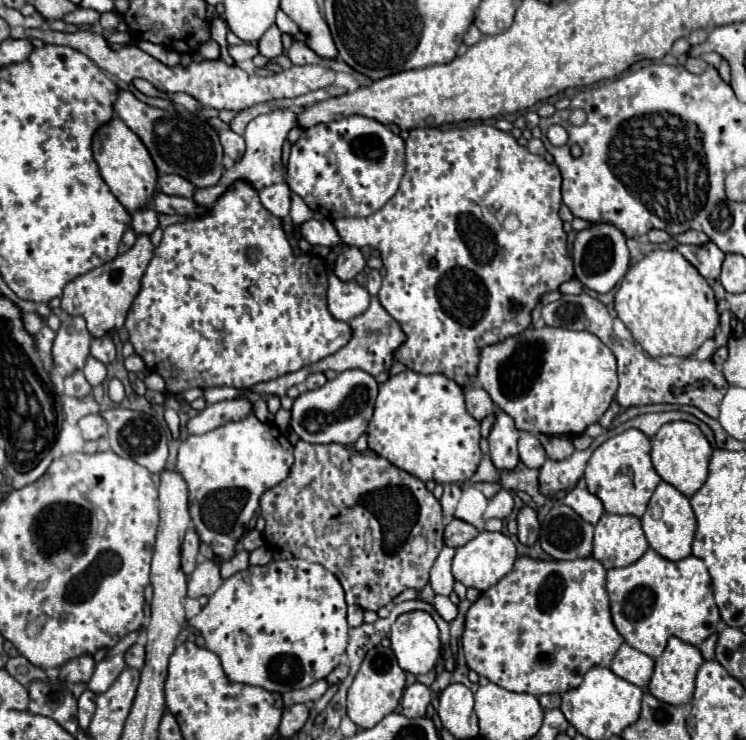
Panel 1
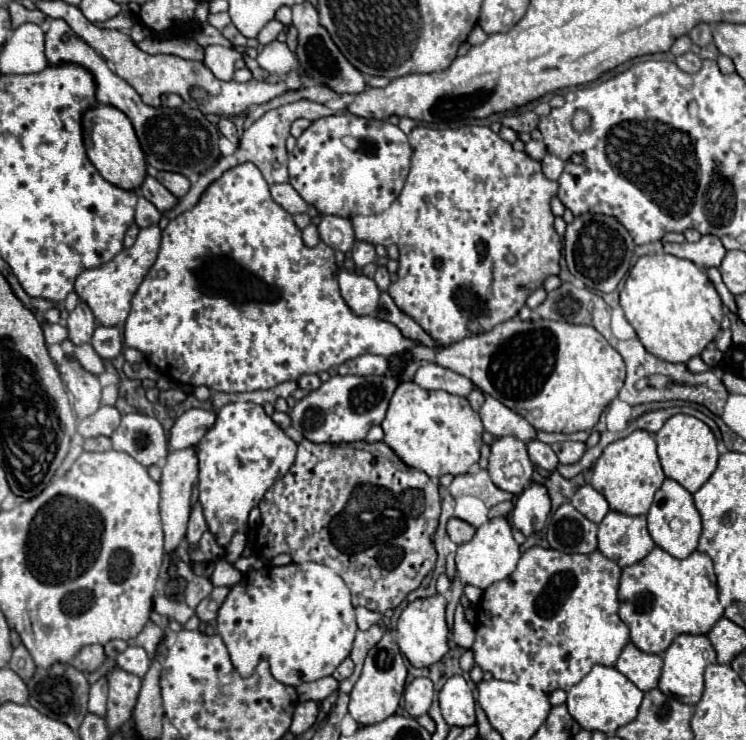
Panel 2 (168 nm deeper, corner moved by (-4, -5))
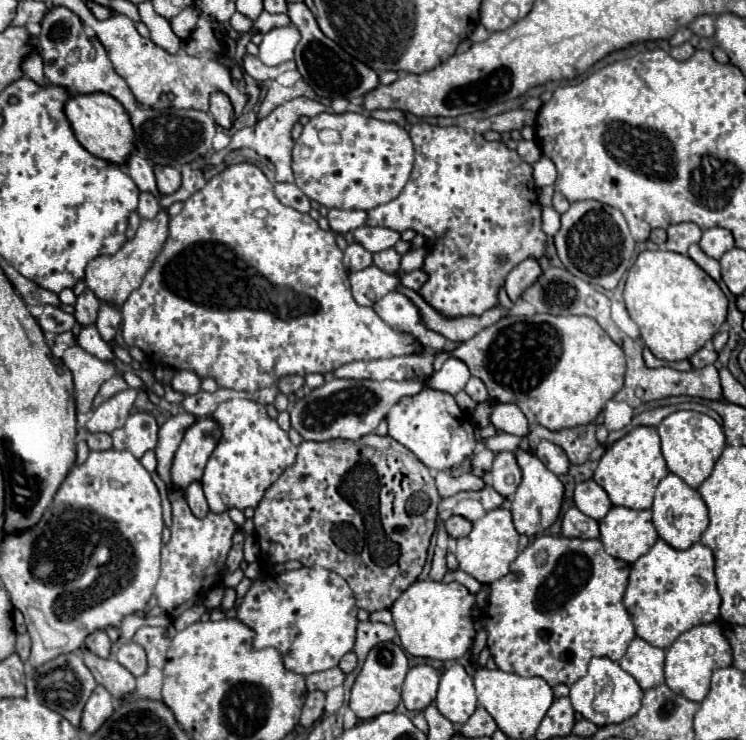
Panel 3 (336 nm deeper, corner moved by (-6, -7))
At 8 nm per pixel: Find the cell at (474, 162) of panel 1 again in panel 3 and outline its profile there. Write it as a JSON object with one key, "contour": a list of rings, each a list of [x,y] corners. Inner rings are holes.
{"contour":[[[420,122],[420,124],[414,124],[410,128],[410,138],[414,142],[414,152],[416,152],[416,160],[414,160],[414,168],[412,168],[412,174],[410,174],[410,180],[408,184],[404,186],[404,190],[400,192],[398,198],[390,200],[388,204],[380,204],[376,208],[372,208],[368,212],[368,220],[366,224],[368,226],[382,226],[382,228],[392,228],[392,230],[398,230],[398,232],[404,232],[408,228],[412,228],[414,232],[422,234],[426,238],[426,248],[428,248],[428,254],[426,254],[426,260],[424,260],[424,270],[430,274],[428,282],[420,288],[420,294],[444,316],[468,316],[468,314],[482,314],[486,312],[488,308],[494,308],[498,306],[498,288],[504,286],[504,278],[506,274],[518,264],[522,262],[524,258],[528,256],[534,256],[534,258],[540,258],[546,250],[546,234],[542,232],[540,228],[540,204],[538,204],[538,196],[536,196],[536,186],[534,186],[534,180],[532,180],[532,166],[526,164],[514,150],[506,148],[504,142],[490,142],[486,140],[484,136],[472,132],[472,130],[462,130],[458,126],[432,126],[432,124],[426,124],[426,122]]]}

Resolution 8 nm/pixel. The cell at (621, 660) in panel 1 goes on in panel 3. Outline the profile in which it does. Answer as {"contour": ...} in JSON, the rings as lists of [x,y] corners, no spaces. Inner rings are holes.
{"contour":[[[642,638],[632,640],[618,664],[636,678],[642,690],[664,684],[664,650],[648,644]]]}

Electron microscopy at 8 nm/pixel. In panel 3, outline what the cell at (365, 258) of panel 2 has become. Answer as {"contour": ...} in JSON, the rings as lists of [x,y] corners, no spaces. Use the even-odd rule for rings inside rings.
{"contour":[[[362,226],[356,228],[354,240],[362,244],[368,252],[380,252],[390,246],[394,246],[400,240],[400,232],[392,232],[390,228],[372,228],[372,226]]]}

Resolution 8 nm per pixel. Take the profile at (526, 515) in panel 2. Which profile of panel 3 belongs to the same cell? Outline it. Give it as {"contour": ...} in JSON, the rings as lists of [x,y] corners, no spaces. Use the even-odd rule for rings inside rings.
{"contour":[[[520,446],[514,450],[514,456],[516,456],[516,462],[522,470],[522,482],[514,494],[512,508],[510,508],[512,518],[514,518],[514,526],[516,526],[518,534],[538,536],[558,520],[560,508],[562,508],[562,498],[564,498],[564,486],[562,486],[560,478],[554,472],[550,472],[530,448]]]}

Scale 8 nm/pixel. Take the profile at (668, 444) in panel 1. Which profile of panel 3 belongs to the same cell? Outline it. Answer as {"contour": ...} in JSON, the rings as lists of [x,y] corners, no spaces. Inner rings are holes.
{"contour":[[[678,410],[666,416],[658,424],[658,434],[662,438],[662,454],[666,458],[668,470],[680,476],[692,488],[698,488],[710,476],[716,460],[726,448],[726,436],[722,432],[722,426],[714,418],[694,410]]]}

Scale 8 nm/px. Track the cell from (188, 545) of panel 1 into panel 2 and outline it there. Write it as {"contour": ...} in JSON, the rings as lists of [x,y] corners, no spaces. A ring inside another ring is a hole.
{"contour":[[[196,504],[190,514],[190,522],[188,522],[188,534],[186,534],[188,546],[198,546],[198,538],[202,538],[204,532],[206,532],[206,520],[202,516],[200,504]]]}

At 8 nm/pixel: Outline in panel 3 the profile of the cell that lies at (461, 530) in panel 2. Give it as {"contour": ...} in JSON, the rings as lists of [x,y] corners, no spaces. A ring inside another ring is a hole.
{"contour":[[[450,516],[444,524],[446,524],[446,532],[452,538],[462,538],[462,536],[466,536],[472,530],[472,522],[462,518],[462,516]]]}

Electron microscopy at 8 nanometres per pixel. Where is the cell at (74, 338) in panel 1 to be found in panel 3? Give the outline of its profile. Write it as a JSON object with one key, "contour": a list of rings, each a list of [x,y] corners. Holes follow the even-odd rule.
{"contour":[[[86,288],[86,290],[78,296],[74,308],[76,308],[74,316],[76,316],[78,324],[80,324],[80,326],[88,326],[88,324],[94,324],[94,322],[96,322],[96,316],[98,316],[98,310],[100,310],[100,300],[96,298],[96,294],[94,294],[92,290]]]}

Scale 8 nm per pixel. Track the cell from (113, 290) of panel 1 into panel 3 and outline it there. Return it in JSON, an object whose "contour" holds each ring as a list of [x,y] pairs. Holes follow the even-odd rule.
{"contour":[[[160,210],[156,218],[142,220],[140,228],[136,230],[132,240],[126,240],[126,244],[112,256],[98,256],[86,266],[86,286],[104,302],[122,306],[124,300],[130,296],[132,290],[136,290],[144,278],[144,274],[150,270],[154,258],[160,254],[164,242],[168,238],[168,212]]]}

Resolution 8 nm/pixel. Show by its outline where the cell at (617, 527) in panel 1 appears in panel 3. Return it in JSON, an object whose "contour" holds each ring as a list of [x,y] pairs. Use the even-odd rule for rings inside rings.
{"contour":[[[612,506],[600,520],[600,540],[610,556],[628,564],[636,562],[658,540],[652,510]]]}

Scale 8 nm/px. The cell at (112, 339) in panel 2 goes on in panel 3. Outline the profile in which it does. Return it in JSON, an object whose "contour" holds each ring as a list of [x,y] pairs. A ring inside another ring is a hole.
{"contour":[[[102,302],[100,312],[98,312],[98,320],[96,320],[96,328],[100,330],[100,334],[106,342],[110,342],[116,336],[116,330],[120,328],[120,320],[122,320],[120,308],[116,304]]]}

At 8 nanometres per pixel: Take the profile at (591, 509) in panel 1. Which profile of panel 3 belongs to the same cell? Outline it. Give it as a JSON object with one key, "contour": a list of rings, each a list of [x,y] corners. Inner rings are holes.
{"contour":[[[592,478],[586,482],[580,482],[576,486],[574,504],[580,512],[584,512],[586,516],[590,516],[594,520],[602,520],[612,506],[606,490],[600,484],[596,484]]]}

